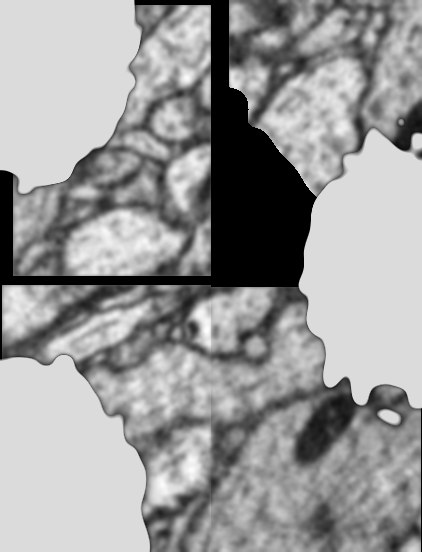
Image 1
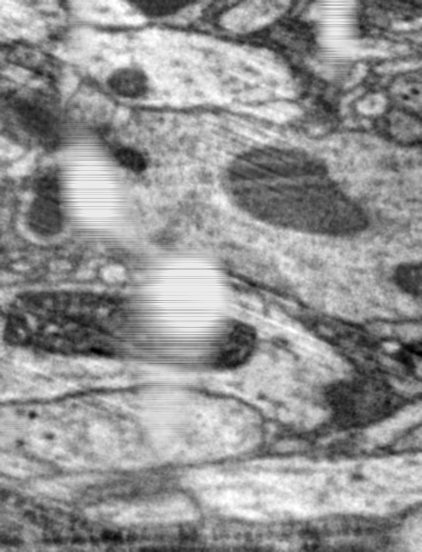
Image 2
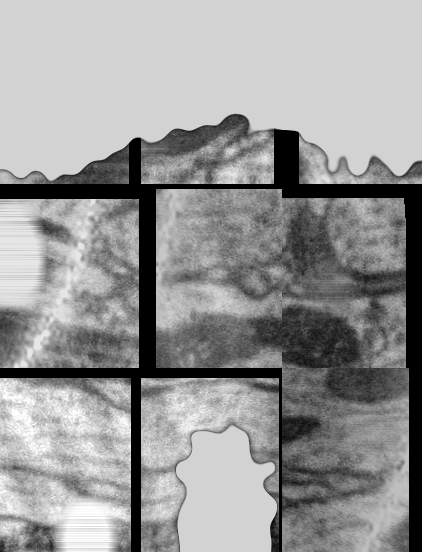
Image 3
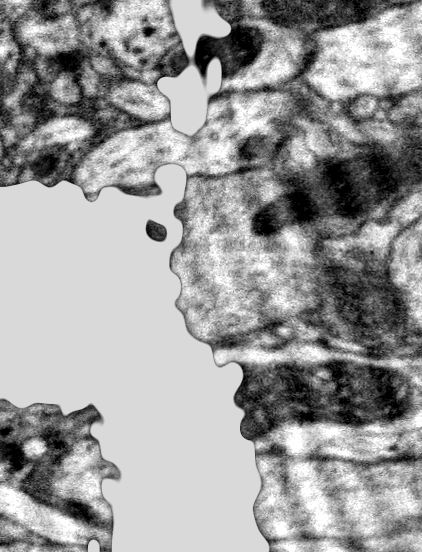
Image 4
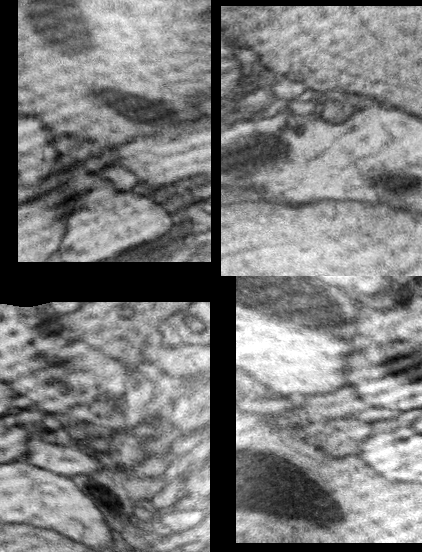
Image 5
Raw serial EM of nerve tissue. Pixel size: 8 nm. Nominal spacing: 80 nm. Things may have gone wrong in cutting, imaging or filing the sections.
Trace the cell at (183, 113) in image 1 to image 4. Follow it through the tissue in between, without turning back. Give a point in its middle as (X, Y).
(150, 103)

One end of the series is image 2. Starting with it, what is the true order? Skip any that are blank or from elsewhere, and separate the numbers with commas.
2, 4, 3, 5, 1

